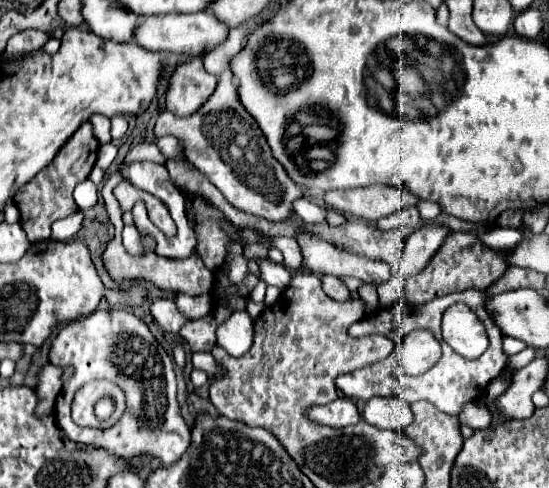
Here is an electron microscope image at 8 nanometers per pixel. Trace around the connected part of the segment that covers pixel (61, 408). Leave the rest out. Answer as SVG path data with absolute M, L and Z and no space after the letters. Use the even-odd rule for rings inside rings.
M119 307L97 309L91 315L63 325L51 341L49 361L53 365L73 367L73 377L63 383L54 407L57 424L73 443L105 449L109 455L125 461L155 457L167 465L183 455L191 441L191 431L179 413L173 361L151 335L149 327L131 311ZM99 379L113 381L123 389L125 413L109 429L79 427L71 417L71 401L87 381Z

